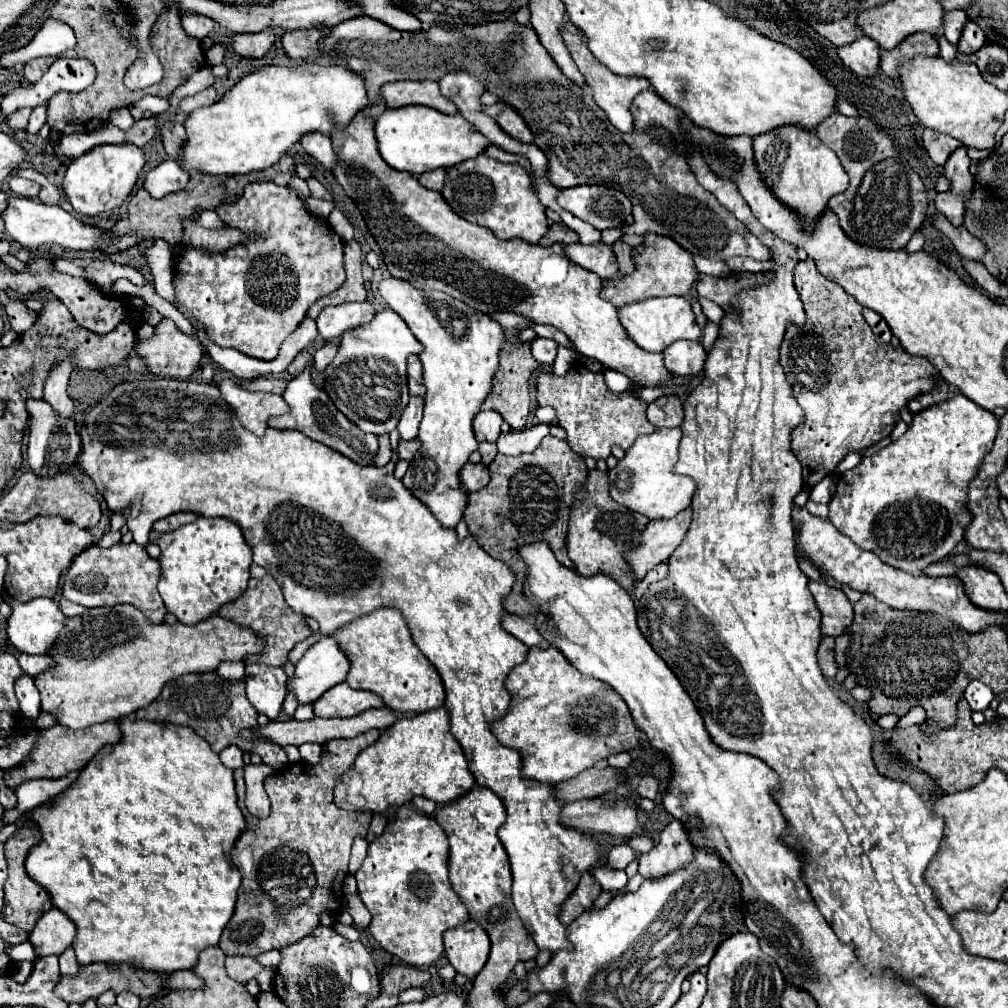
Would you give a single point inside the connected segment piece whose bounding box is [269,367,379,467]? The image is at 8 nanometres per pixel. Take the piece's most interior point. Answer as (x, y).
(312, 412)

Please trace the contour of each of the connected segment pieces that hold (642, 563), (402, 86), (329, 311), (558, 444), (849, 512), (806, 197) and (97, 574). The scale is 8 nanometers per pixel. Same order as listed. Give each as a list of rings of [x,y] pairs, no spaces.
[[[691,509],[681,511],[673,519],[649,521],[641,537],[641,545],[637,545],[633,553],[625,553],[625,561],[629,561],[629,565],[633,565],[633,573],[637,573],[637,583],[647,575],[647,571],[669,559],[683,541],[689,525]]]
[[[395,81],[381,87],[387,109],[405,105],[427,105],[441,113],[457,113],[457,107],[445,99],[435,81]]]
[[[371,301],[363,303],[343,303],[335,307],[325,307],[317,317],[319,335],[327,341],[339,339],[347,329],[369,323],[375,317],[375,307]]]
[[[547,435],[533,453],[523,453],[517,457],[509,457],[499,453],[495,461],[489,465],[491,481],[485,489],[469,493],[469,505],[465,509],[465,523],[473,539],[495,559],[503,561],[513,573],[515,583],[505,597],[505,607],[515,615],[535,615],[537,609],[523,597],[523,581],[527,567],[517,553],[517,545],[547,541],[557,561],[565,567],[573,567],[567,549],[565,535],[569,523],[569,511],[573,505],[573,493],[585,483],[587,465],[583,457],[577,457],[569,449],[567,441],[561,441],[553,435]]]
[[[957,393],[953,399],[923,409],[921,413],[915,413],[905,435],[879,453],[865,457],[857,467],[839,477],[837,491],[831,499],[829,521],[855,545],[875,553],[887,565],[911,575],[919,575],[929,563],[953,553],[955,545],[963,539],[965,527],[971,521],[971,513],[965,505],[967,485],[975,477],[983,457],[991,451],[997,427],[999,421],[993,413],[985,411],[971,399],[965,399],[961,393]]]
[[[787,125],[763,133],[753,139],[753,151],[757,161],[757,171],[765,177],[765,185],[773,189],[773,195],[799,213],[801,229],[805,233],[813,233],[813,225],[817,225],[817,217],[825,213],[829,197],[843,193],[849,185],[849,177],[843,171],[837,155],[819,141],[815,133],[809,133],[801,127]]]
[[[117,543],[109,549],[91,545],[85,551],[81,551],[73,559],[71,567],[67,569],[67,575],[63,581],[63,597],[83,607],[131,603],[137,609],[141,609],[145,617],[149,617],[153,623],[163,623],[163,615],[167,613],[167,609],[157,591],[159,575],[161,575],[159,563],[151,559],[145,553],[145,549],[137,543],[129,543],[129,545]]]

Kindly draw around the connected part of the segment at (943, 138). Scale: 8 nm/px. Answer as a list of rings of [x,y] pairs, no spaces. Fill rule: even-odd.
[[[925,129],[923,131],[923,147],[929,155],[931,161],[935,161],[937,165],[945,165],[945,161],[949,159],[949,155],[959,147],[961,143],[945,133],[937,133],[933,129]]]

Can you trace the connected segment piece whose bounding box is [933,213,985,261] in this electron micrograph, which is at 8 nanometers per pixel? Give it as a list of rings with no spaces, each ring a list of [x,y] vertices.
[[[935,213],[933,215],[933,227],[937,231],[941,231],[955,245],[955,249],[961,257],[981,261],[981,257],[985,255],[985,245],[977,237],[973,237],[965,227],[953,227],[945,215]]]

